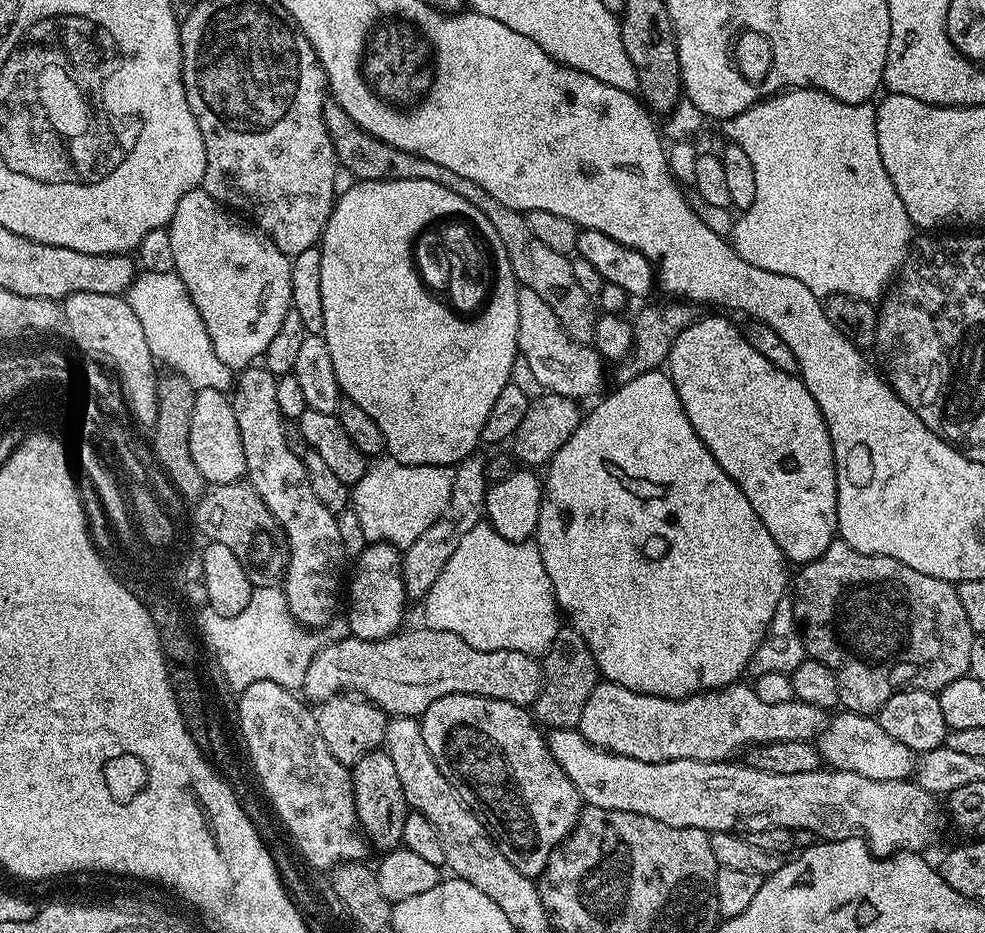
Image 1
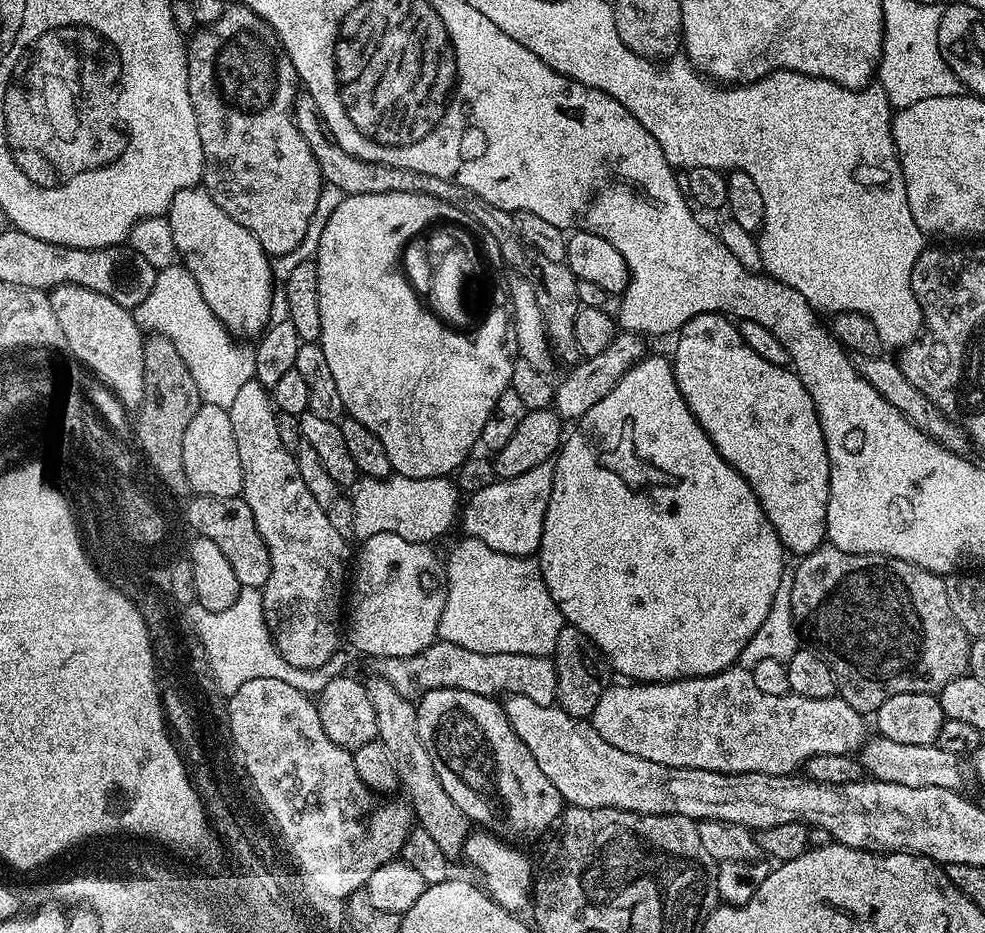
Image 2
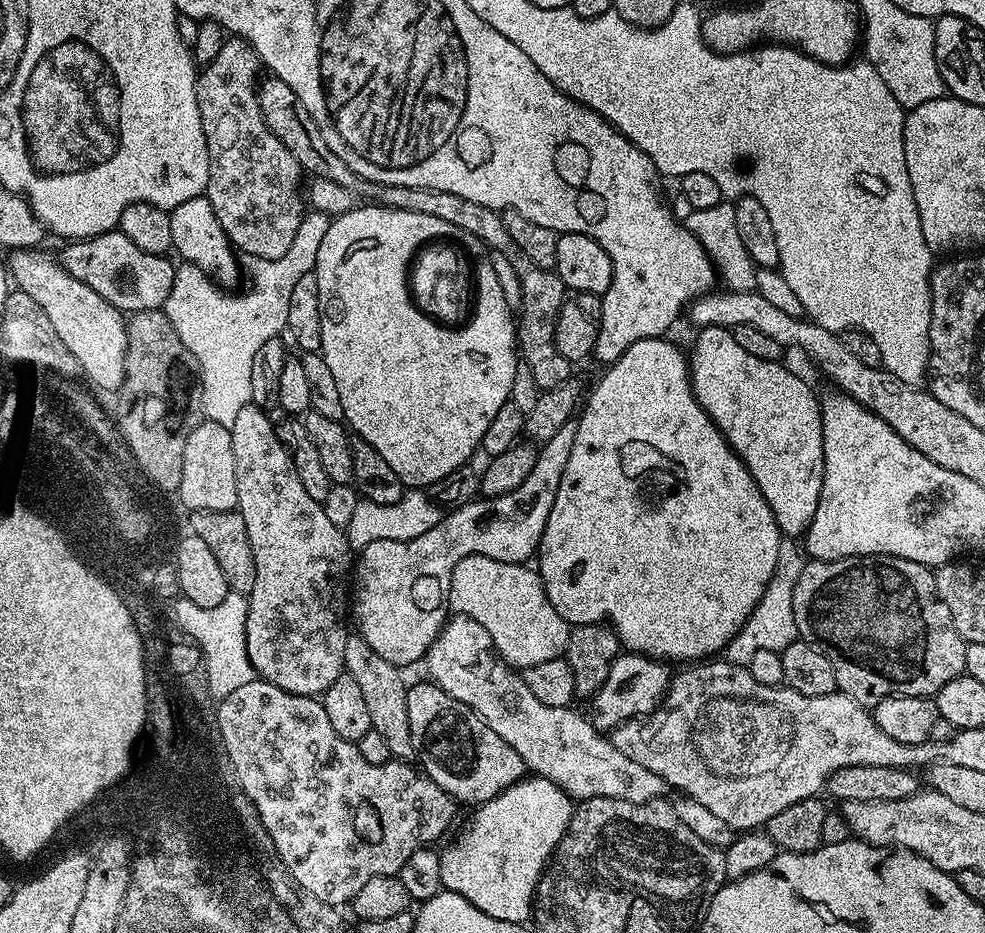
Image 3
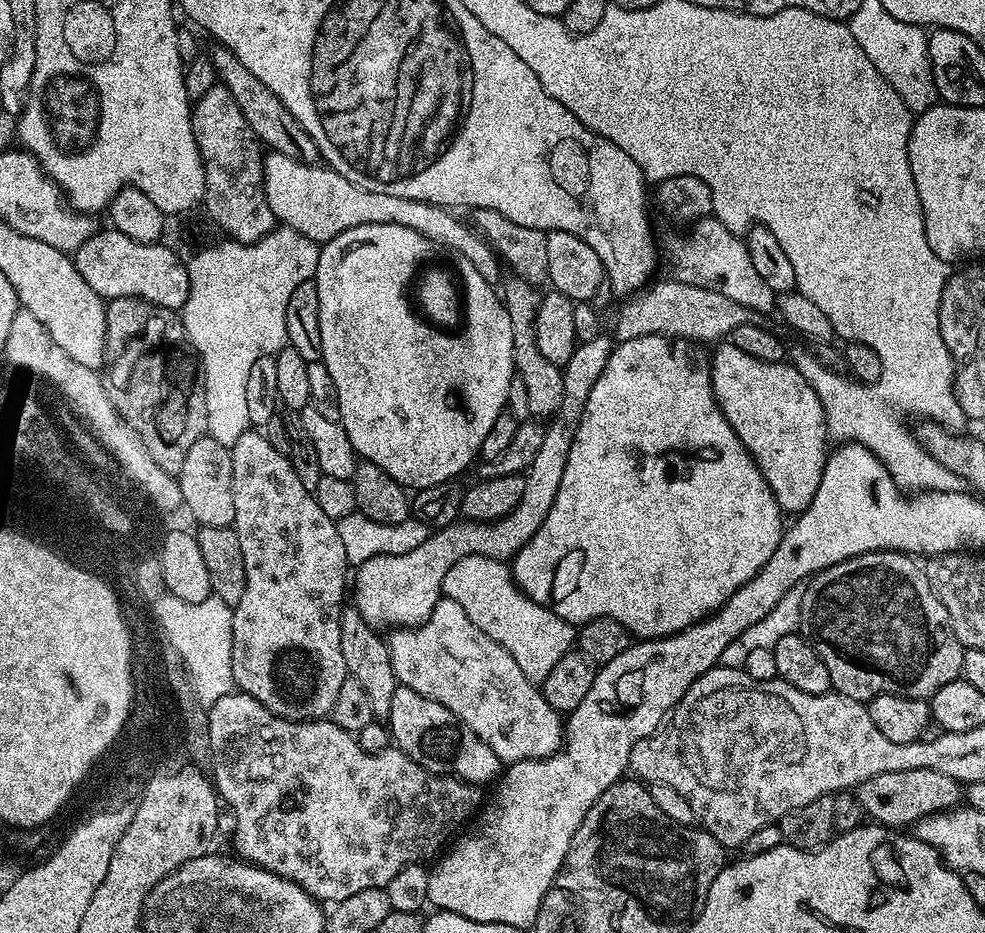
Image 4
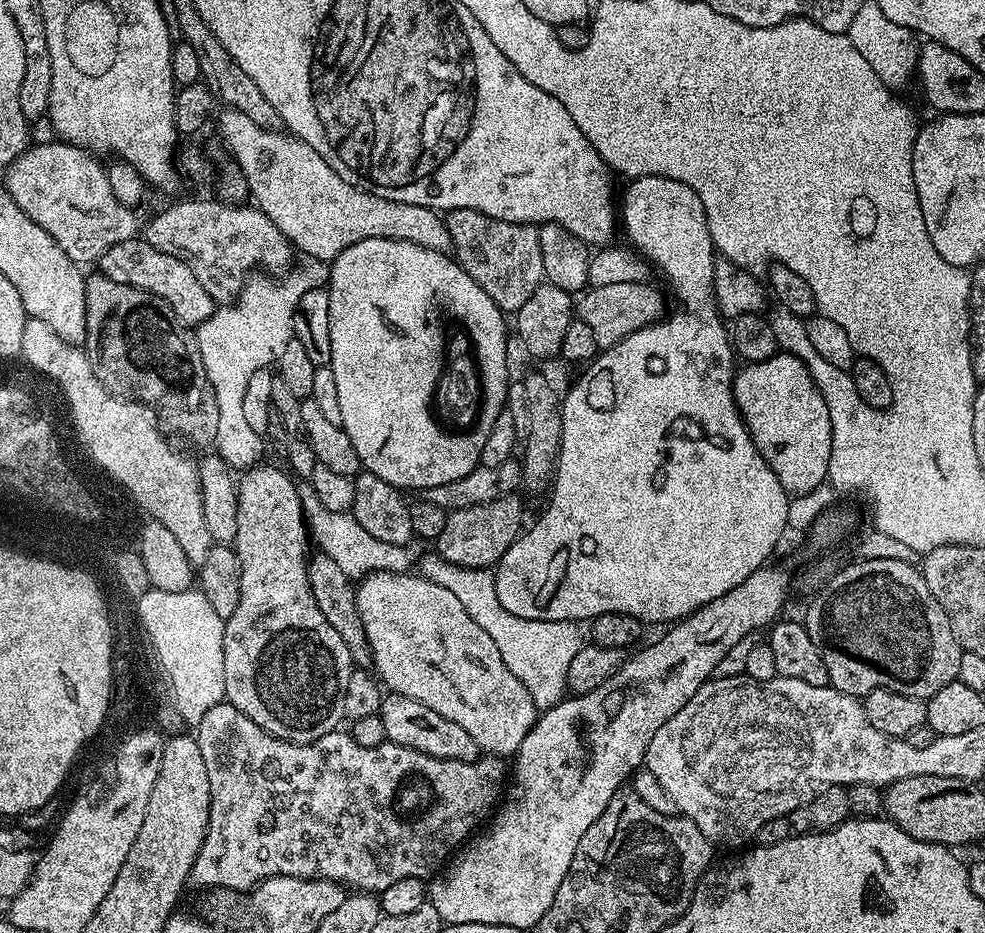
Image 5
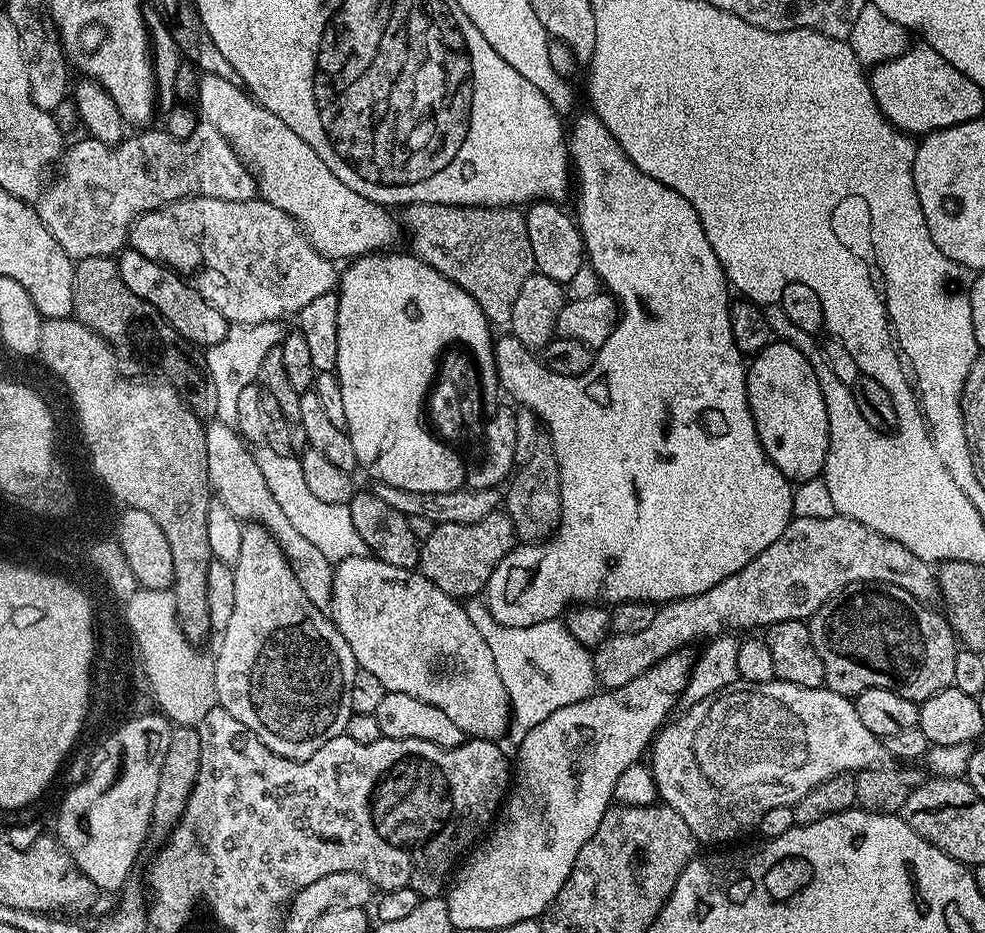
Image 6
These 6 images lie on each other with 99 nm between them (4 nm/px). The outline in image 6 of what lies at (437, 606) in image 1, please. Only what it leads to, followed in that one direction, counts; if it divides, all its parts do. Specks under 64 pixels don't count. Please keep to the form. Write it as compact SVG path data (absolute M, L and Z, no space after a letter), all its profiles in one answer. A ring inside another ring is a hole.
M469 599L466 607L470 622L474 622L478 634L486 638L486 646L490 646L490 654L494 654L494 666L498 666L498 674L502 674L502 686L506 686L512 704L510 736L513 736L513 741L523 740L528 729L550 718L554 710L584 700L586 692L580 689L580 680L596 680L592 652L570 634L563 619L547 620L525 628L507 628L490 614L483 599Z

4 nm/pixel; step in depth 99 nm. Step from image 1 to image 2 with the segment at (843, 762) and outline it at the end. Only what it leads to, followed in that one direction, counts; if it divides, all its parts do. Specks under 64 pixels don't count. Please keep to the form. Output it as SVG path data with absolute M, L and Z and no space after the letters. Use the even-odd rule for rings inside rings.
M879 734L873 737L873 740L872 737L865 739L858 752L858 759L871 779L894 782L898 786L938 786L955 792L963 789L966 764L961 757L947 753L937 744L906 746L903 742L890 742L890 738Z

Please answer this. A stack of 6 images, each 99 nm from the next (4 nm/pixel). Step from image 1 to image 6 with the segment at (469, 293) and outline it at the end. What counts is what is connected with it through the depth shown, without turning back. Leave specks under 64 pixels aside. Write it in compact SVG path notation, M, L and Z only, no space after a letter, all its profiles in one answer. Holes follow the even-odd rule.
M377 250L371 252L369 256L358 256L355 260L343 269L338 280L338 362L336 363L335 374L338 382L342 386L342 402L346 409L346 431L350 442L354 442L354 454L358 454L358 465L365 468L373 477L373 481L389 484L398 490L414 490L415 492L425 492L426 494L438 494L439 492L449 492L455 488L463 488L466 484L466 467L460 461L460 456L455 447L449 446L443 439L431 436L424 429L424 424L420 421L420 412L425 407L420 400L420 392L424 392L424 384L428 384L428 376L432 376L432 360L436 360L436 352L440 352L440 344L444 340L468 340L472 348L476 348L476 356L480 356L480 369L484 371L484 396L488 399L488 408L498 407L498 394L501 395L500 379L496 377L496 359L494 358L494 332L493 325L489 324L486 314L482 314L482 306L462 290L450 278L446 278L434 266L419 260L415 254L407 251L396 252L397 250Z

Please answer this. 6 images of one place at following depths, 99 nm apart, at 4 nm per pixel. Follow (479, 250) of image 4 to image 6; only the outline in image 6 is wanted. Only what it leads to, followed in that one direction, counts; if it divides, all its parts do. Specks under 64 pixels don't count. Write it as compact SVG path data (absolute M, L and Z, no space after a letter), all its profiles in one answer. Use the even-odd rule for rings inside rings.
M201 75L200 92L196 95L194 101L195 107L198 109L199 115L203 117L207 123L214 126L214 130L218 130L218 134L222 134L222 138L226 138L226 142L230 142L230 146L240 156L240 160L252 171L256 178L256 190L259 199L270 202L270 206L278 206L278 210L282 210L290 217L295 224L304 232L304 237L312 243L314 250L318 250L326 259L333 262L351 262L358 256L369 256L371 252L377 250L388 250L393 247L392 244L399 236L402 236L402 224L399 219L396 220L391 216L389 209L385 205L374 202L370 198L362 198L362 194L358 194L358 190L350 190L350 186L346 186L346 182L342 182L342 178L338 178L338 174L334 174L334 170L330 170L330 166L326 166L326 162L322 162L322 158L318 158L318 154L314 154L314 150L306 142L302 142L302 138L298 138L298 134L294 134L294 130L290 130L290 126L286 126L286 122L282 122L282 118L278 118L278 114L270 114L270 110L266 110L260 103L255 100L239 83L227 80L221 76Z

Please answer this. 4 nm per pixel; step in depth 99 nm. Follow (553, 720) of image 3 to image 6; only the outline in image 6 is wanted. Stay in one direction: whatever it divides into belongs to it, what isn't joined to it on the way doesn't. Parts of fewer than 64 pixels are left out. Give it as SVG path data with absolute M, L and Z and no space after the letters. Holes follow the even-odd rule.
M365 554L363 556L348 556L335 565L332 573L332 607L330 619L335 624L342 638L350 646L357 665L363 671L374 674L378 682L382 682L385 692L397 692L398 694L410 694L410 698L418 698L418 702L430 702L430 706L438 706L442 714L447 714L450 722L464 731L465 737L477 740L499 741L500 735L507 733L512 719L512 704L506 694L506 686L502 686L502 674L498 674L498 666L494 666L494 654L490 654L490 646L486 646L486 638L478 634L474 622L470 622L470 614L467 607L457 597L448 596L434 582L430 582L418 570L410 568L399 568L390 566L390 562L382 562L375 555Z

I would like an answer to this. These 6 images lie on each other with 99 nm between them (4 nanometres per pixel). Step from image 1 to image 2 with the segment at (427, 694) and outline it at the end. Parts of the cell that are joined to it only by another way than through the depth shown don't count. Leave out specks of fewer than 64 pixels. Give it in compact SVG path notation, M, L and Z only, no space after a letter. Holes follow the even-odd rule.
M437 639L426 650L406 658L379 658L375 661L375 671L398 694L415 701L435 688L461 688L470 694L495 697L496 692L504 692L505 697L525 696L538 706L553 706L558 694L558 674L556 661L552 656L534 654L478 654L462 646Z

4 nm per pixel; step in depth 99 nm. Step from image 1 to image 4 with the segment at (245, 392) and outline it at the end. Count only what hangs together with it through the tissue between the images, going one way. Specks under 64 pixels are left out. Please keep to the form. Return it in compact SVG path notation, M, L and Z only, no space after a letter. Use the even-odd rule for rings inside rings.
M249 430L238 438L231 446L232 454L232 493L234 494L234 522L232 527L238 534L238 542L242 546L242 562L246 566L246 590L242 594L242 602L232 609L233 616L233 682L239 691L250 694L266 706L275 716L284 720L323 720L331 717L334 698L338 698L338 690L344 680L349 679L346 658L342 654L342 634L340 633L340 613L345 607L344 583L350 580L350 565L346 558L346 550L342 547L342 538L338 538L337 521L326 518L322 506L318 506L315 495L302 486L298 474L294 474L294 466L282 458L278 450L268 441L267 435L260 430Z

